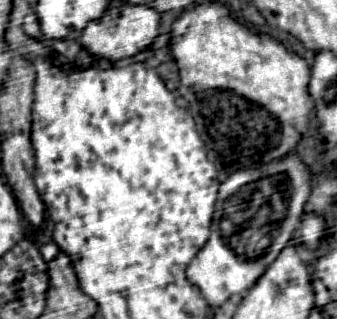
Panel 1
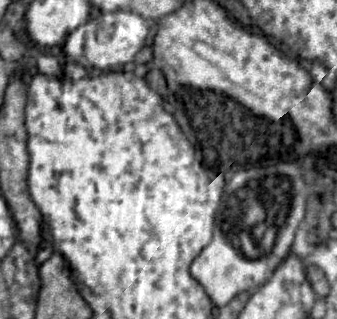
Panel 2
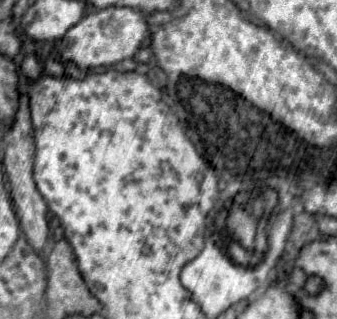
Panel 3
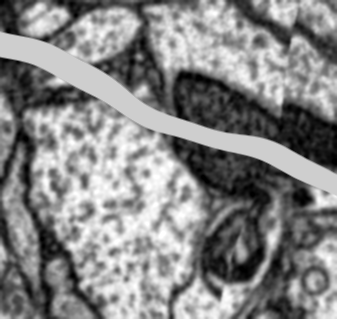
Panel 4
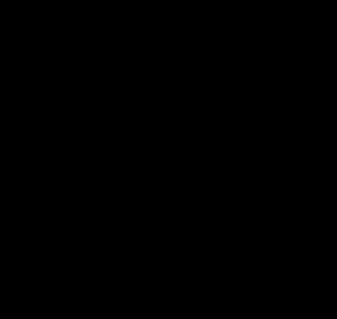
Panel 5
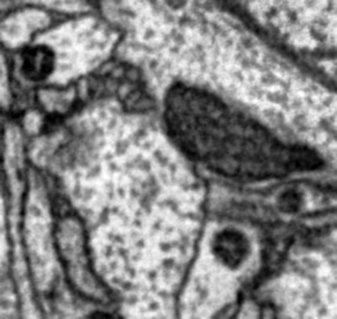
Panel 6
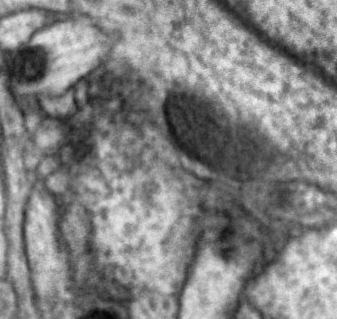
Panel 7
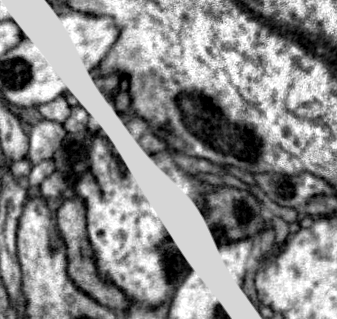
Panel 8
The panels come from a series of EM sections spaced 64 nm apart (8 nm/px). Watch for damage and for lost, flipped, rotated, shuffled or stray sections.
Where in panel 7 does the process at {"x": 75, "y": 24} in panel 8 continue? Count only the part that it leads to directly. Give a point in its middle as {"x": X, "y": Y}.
{"x": 60, "y": 56}

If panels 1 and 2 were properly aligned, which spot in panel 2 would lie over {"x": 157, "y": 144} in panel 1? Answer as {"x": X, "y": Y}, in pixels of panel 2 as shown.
{"x": 151, "y": 150}

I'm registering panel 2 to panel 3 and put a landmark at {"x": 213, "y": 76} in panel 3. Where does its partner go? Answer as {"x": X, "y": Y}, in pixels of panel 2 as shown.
{"x": 207, "y": 82}

